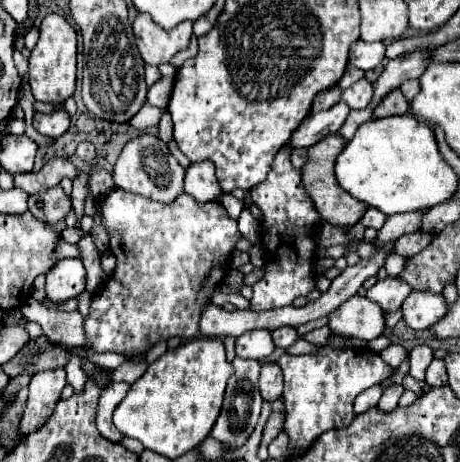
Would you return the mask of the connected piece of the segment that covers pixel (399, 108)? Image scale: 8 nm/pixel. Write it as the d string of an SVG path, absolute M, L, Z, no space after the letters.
M391 91L373 111L373 119L381 119L381 117L393 117L393 115L405 115L409 111L409 101L403 97L403 93Z

